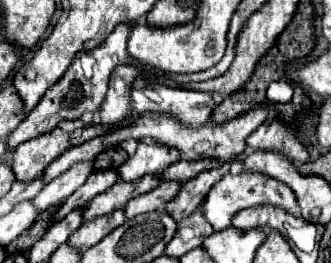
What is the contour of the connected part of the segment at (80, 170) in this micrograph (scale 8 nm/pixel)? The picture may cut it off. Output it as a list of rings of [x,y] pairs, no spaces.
[[[75,163],[69,171],[65,171],[65,175],[59,175],[57,179],[49,181],[43,187],[41,195],[37,195],[33,199],[33,203],[37,205],[39,211],[47,211],[51,205],[65,201],[87,181],[87,177],[93,173],[93,169],[95,169],[95,163]]]

